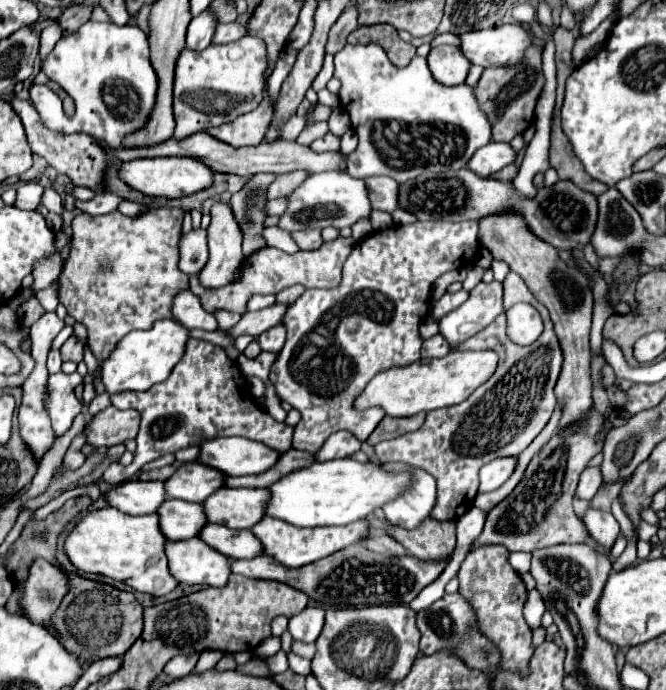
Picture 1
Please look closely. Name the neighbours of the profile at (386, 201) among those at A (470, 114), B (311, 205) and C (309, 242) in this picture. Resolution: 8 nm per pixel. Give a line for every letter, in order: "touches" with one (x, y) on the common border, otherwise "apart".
A: touches (383, 175)
B: touches (367, 193)
C: apart

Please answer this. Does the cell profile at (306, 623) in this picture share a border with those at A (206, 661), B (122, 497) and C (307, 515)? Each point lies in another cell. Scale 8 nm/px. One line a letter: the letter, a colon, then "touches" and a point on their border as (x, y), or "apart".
A: apart
B: apart
C: apart

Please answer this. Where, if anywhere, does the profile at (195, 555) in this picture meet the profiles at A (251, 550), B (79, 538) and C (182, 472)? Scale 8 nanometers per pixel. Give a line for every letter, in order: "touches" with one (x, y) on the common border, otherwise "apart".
A: touches (213, 548)
B: touches (167, 564)
C: apart

